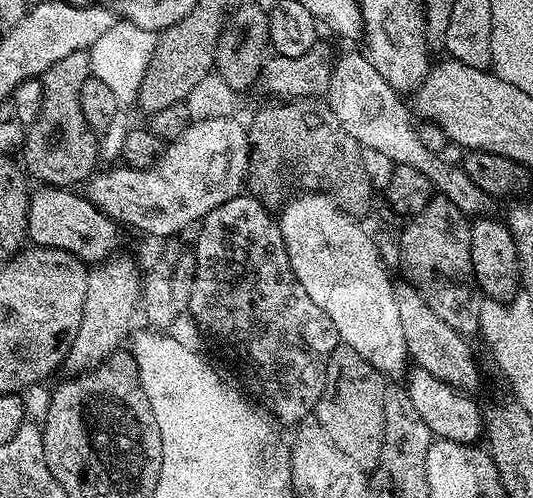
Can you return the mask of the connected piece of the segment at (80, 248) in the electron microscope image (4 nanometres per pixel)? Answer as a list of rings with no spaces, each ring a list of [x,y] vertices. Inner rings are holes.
[[[40,187],[40,192],[30,197],[27,205],[27,234],[32,245],[41,248],[56,248],[79,257],[84,264],[94,266],[107,259],[116,251],[119,244],[120,225],[110,220],[86,195],[78,196],[70,187]]]

